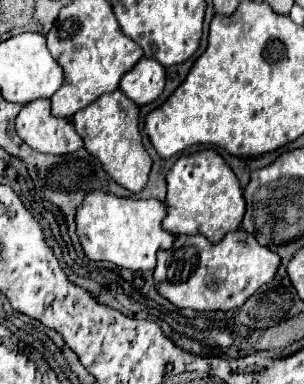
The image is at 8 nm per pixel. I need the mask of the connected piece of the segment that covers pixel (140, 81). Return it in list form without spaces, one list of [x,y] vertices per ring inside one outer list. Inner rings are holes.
[[[142,58],[130,72],[126,72],[120,80],[120,90],[134,100],[138,106],[154,102],[166,84],[164,66],[156,60]]]

